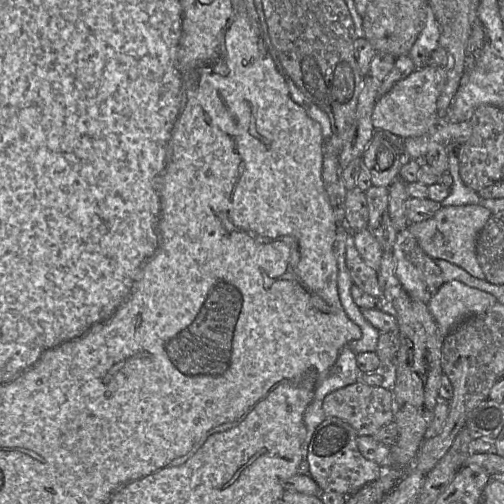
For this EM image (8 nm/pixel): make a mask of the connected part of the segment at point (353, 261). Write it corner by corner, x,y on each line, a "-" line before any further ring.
348,232
346,242
346,265
353,283
369,295
382,298
377,272
368,266
358,253
353,233

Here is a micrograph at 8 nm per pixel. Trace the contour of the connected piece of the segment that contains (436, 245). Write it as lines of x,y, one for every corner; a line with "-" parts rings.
477,204
446,206
442,207
431,218
409,224
407,228
428,256
433,259
446,260
464,269
473,277
485,280
485,274
476,255
476,240
491,214
490,210

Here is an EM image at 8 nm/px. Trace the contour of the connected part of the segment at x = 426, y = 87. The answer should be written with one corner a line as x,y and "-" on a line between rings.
427,64
398,81
385,95
379,97
371,115
375,131
387,131
403,140
432,131
439,123
437,113
438,85
435,67

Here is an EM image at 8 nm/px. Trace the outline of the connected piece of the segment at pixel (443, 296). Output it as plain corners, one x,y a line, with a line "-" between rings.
452,280
440,286
430,299
428,309
445,337
463,320
486,312
496,302
492,294

